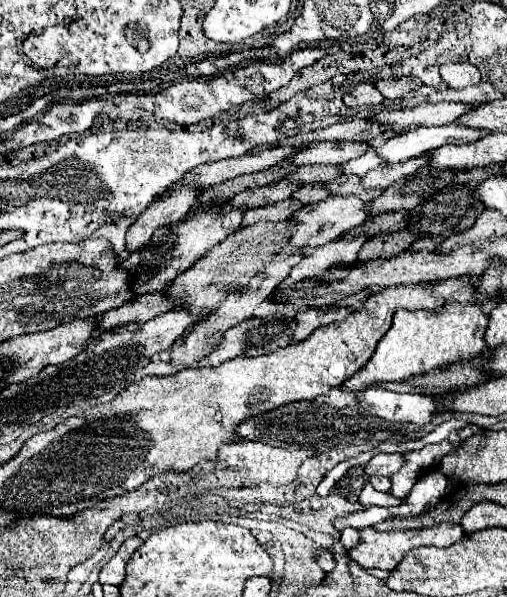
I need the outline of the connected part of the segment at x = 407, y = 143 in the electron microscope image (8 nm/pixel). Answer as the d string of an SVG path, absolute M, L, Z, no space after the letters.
M441 125L441 127L415 127L391 139L385 139L375 147L379 159L387 165L405 163L411 157L417 157L425 151L449 145L449 143L471 143L477 137L483 137L485 131L471 129L465 125Z

